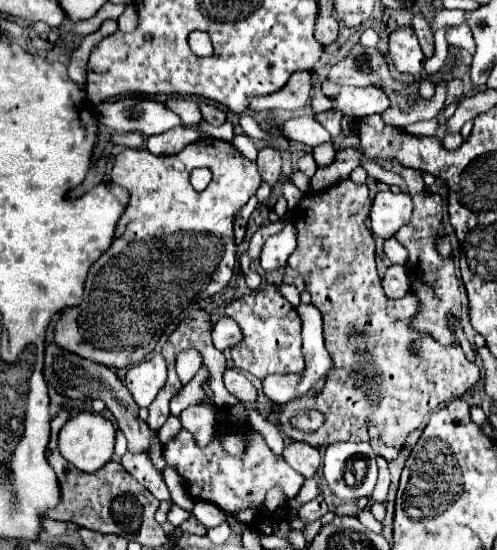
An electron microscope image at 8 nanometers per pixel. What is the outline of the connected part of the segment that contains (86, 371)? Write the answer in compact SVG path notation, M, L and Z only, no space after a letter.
M51 343L45 351L45 379L63 395L69 399L79 399L79 395L85 397L85 391L89 393L89 397L97 397L101 399L107 409L113 413L117 427L123 431L123 435L127 437L127 451L129 453L147 453L151 463L155 465L155 469L163 471L165 469L165 461L161 459L161 441L159 441L159 433L153 431L143 419L139 419L139 407L133 401L133 397L129 395L129 389L123 385L123 381L119 379L119 375L105 367L105 365L97 365L93 361L85 361L61 347L57 347L55 343Z

